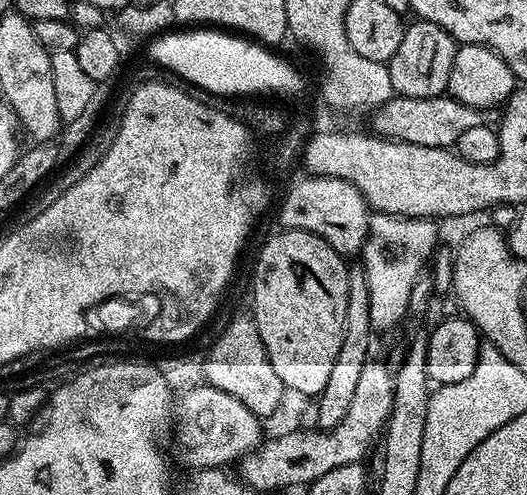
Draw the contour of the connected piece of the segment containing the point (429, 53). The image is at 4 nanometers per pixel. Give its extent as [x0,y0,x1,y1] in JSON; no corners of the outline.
[386,18,458,98]

